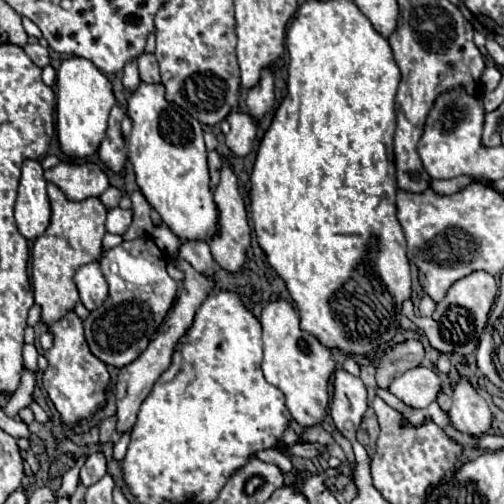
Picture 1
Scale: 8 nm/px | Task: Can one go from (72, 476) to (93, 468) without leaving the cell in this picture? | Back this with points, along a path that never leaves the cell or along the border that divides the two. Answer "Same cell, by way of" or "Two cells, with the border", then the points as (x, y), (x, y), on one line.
Two cells, with the border (80, 483), (79, 474), (81, 473), (81, 466), (85, 464), (87, 456)

